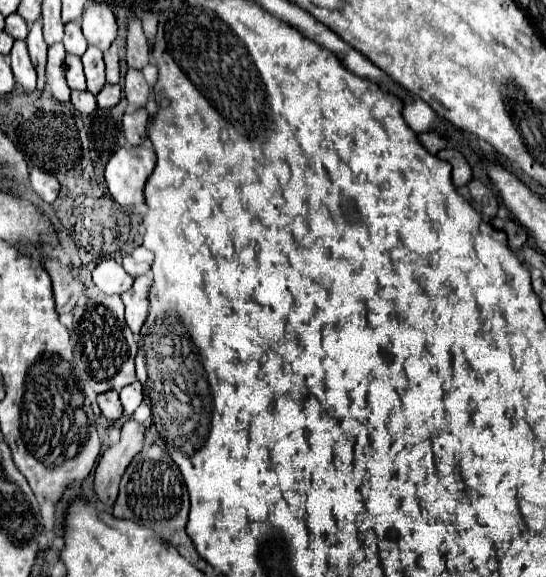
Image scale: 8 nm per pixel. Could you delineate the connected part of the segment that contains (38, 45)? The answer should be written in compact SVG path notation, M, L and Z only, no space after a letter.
M35 21L31 25L31 31L29 31L29 37L25 39L27 45L29 45L29 55L31 55L31 61L35 65L35 71L37 71L37 89L43 89L45 85L45 61L47 61L47 43L43 41L43 33L41 33L41 23Z

